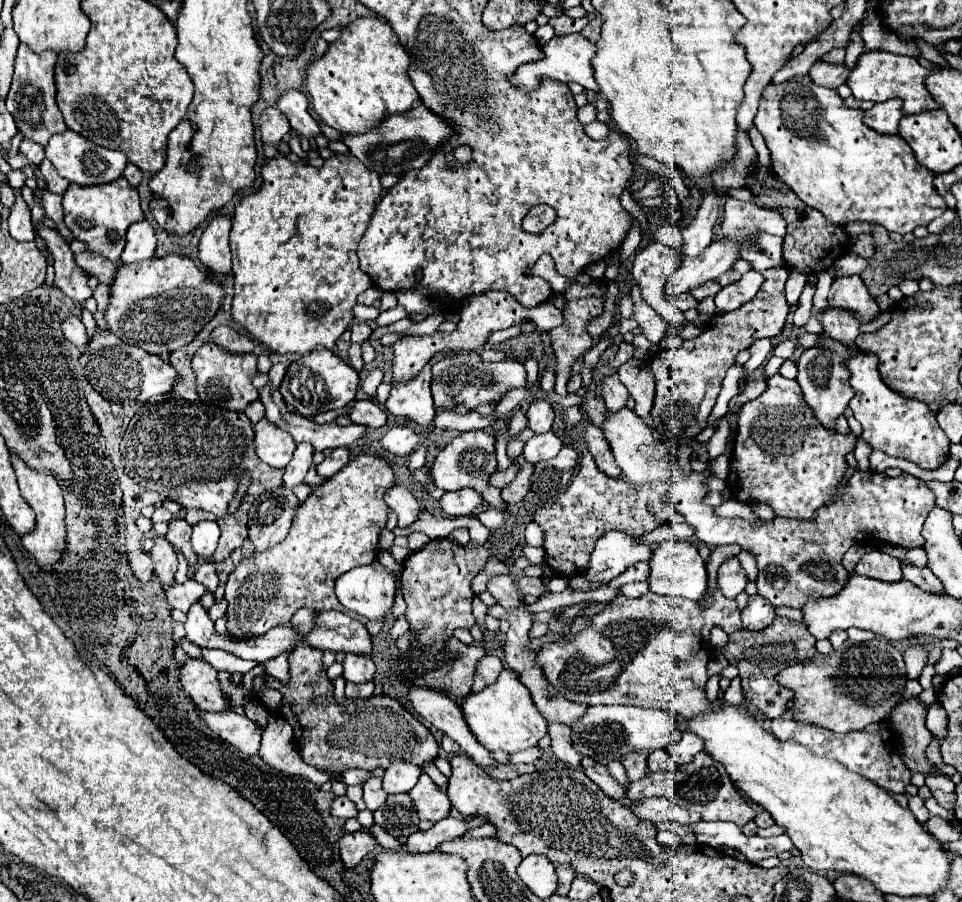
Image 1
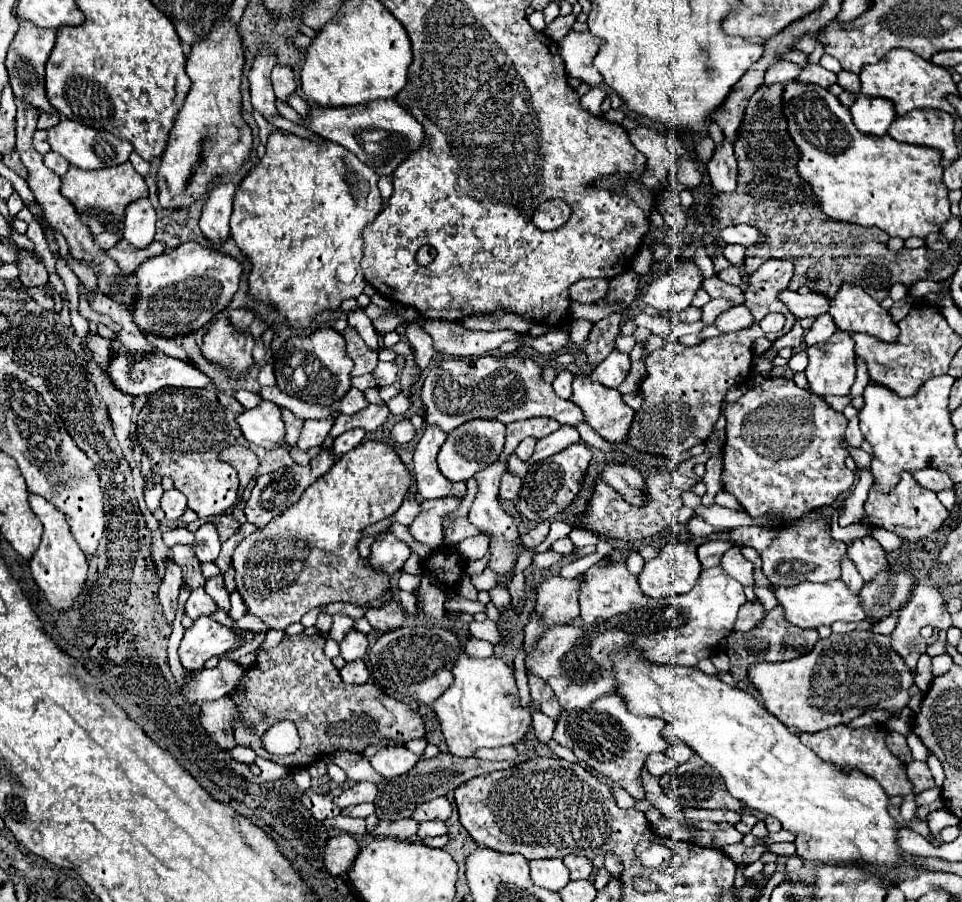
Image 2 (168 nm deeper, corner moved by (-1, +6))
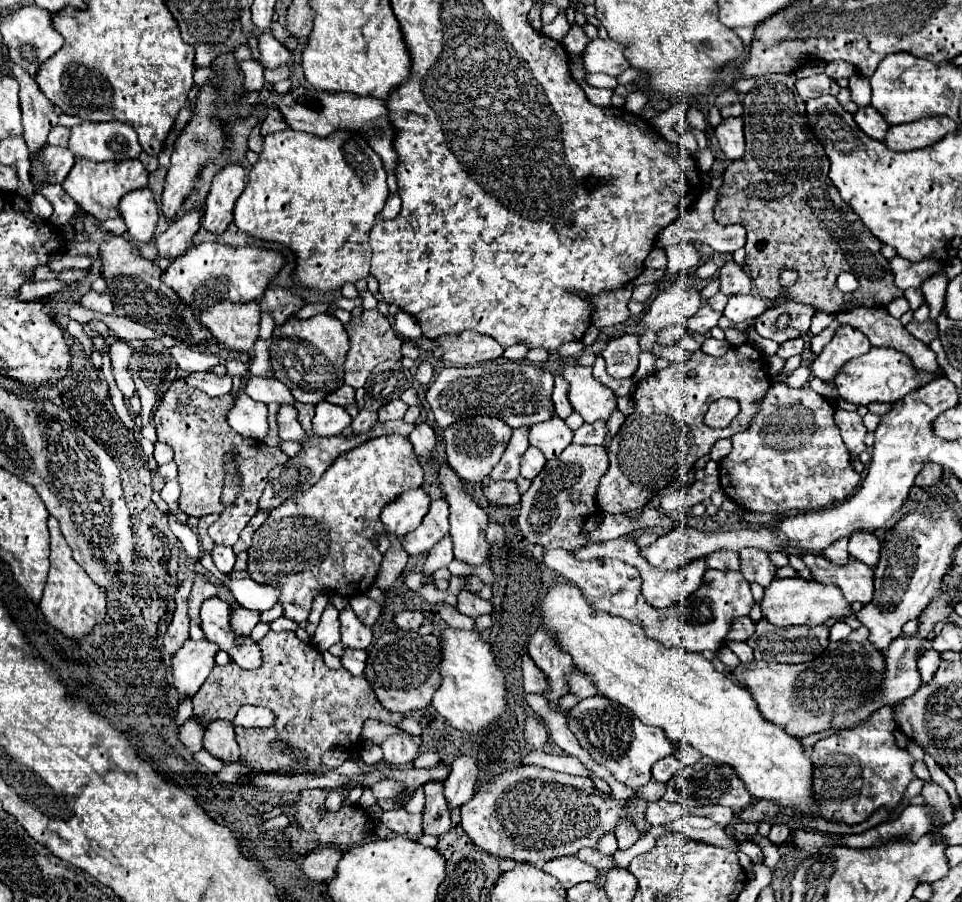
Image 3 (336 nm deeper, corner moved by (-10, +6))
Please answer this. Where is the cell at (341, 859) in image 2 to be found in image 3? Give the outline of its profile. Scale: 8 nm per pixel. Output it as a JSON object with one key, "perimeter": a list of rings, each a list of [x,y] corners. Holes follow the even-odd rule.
{"perimeter":[[[335,847],[315,849],[309,855],[305,855],[301,869],[303,869],[305,877],[311,881],[327,881],[329,877],[335,875],[335,865],[341,855],[343,855],[343,851],[335,849]]]}

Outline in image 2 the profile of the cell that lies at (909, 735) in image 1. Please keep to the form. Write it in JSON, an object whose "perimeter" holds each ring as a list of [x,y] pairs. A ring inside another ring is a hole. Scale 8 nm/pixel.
{"perimeter":[[[912,759],[906,765],[906,769],[908,769],[908,777],[910,777],[912,785],[914,785],[914,789],[912,789],[914,793],[920,793],[924,789],[934,787],[934,777],[932,777],[932,773],[930,773],[930,769],[928,769],[928,765],[924,761]]]}

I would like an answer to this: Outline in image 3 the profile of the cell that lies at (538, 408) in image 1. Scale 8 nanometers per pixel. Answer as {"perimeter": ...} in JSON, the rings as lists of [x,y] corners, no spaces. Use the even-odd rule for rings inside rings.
{"perimeter":[[[551,419],[533,425],[529,433],[529,445],[537,447],[545,455],[545,459],[559,457],[563,449],[571,445],[571,441],[573,441],[573,431],[561,419]]]}

